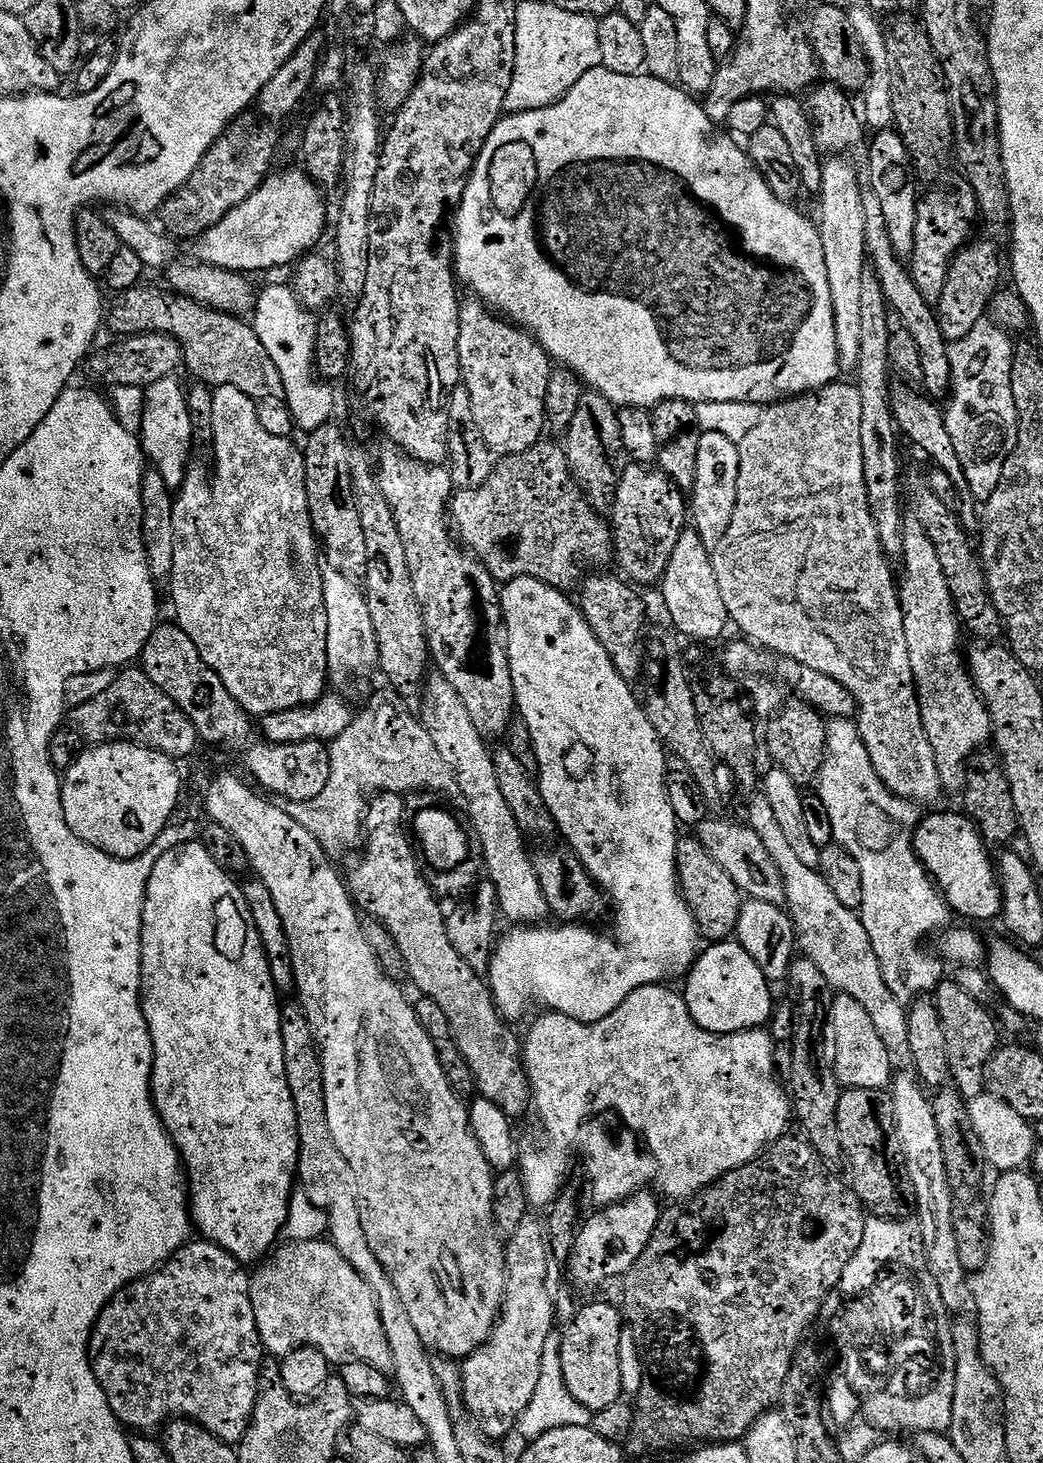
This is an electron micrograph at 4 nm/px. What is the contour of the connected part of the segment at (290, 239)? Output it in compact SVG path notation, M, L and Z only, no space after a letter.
M303 171L288 172L285 176L269 175L246 202L237 208L232 208L210 230L197 236L194 241L196 247L195 259L201 264L208 264L211 268L225 268L231 272L268 272L271 268L284 268L295 265L316 244L320 231L324 228L324 208L314 192L315 187L309 182Z

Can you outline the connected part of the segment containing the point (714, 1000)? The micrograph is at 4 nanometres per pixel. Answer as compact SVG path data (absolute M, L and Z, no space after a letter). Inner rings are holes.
M716 942L701 951L683 981L684 1007L702 1030L716 1036L767 1025L772 1016L770 981L739 942Z

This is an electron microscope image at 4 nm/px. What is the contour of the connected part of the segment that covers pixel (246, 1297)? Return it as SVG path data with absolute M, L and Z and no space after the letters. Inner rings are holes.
M189 1242L176 1251L175 1256L163 1265L159 1270L142 1280L135 1280L127 1288L116 1293L96 1320L96 1327L90 1333L88 1341L88 1354L92 1366L92 1372L98 1378L102 1390L108 1399L110 1410L125 1429L152 1430L167 1425L173 1418L191 1420L194 1424L200 1424L211 1436L216 1436L223 1444L239 1445L243 1440L248 1422L252 1419L252 1411L256 1405L256 1393L258 1391L258 1377L262 1367L262 1345L260 1335L256 1333L252 1299L250 1298L250 1272L245 1265L236 1260L226 1250L222 1250L216 1244L207 1242Z

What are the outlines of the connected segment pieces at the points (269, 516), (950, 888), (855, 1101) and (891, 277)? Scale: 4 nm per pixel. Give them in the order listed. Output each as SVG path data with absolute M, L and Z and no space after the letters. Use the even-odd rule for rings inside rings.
M233 387L217 388L212 394L212 419L210 421L212 427L212 452L216 455L216 469L212 472L212 484L208 480L192 480L185 479L175 493L172 502L172 575L170 583L172 583L172 608L176 611L176 620L180 623L182 631L188 635L190 643L196 647L199 663L204 664L210 670L214 670L214 674L218 674L218 678L222 682L222 686L226 686L226 690L230 693L233 700L240 704L240 707L248 713L252 718L263 718L274 714L275 712L288 712L291 708L303 708L309 704L316 703L321 696L325 695L324 679L329 679L330 673L328 670L328 655L326 654L326 646L324 645L324 631L326 630L326 614L324 613L324 594L319 587L312 585L312 580L296 565L296 556L292 551L296 548L296 535L300 532L300 523L305 523L306 509L308 507L308 499L304 493L304 465L298 459L298 452L292 449L292 440L288 438L275 437L274 434L267 433L260 425L257 416L257 401L251 400L246 394L242 394L240 390L234 390Z
M936 812L921 819L912 838L916 858L955 915L957 912L968 920L992 920L995 916L997 919L1002 912L1003 897L993 857L988 857L989 849L979 828L967 815L957 812Z
M844 1088L837 1102L835 1137L843 1159L848 1159L846 1184L852 1195L873 1217L899 1221L905 1215L904 1204L900 1201L900 1192L884 1153L884 1140L876 1133L880 1124L890 1120L885 1101L883 1104L880 1096L879 1091L870 1088Z
M878 210L874 214L875 216L867 217L864 225L868 258L871 267L872 264L874 266L873 273L880 283L889 307L897 313L919 346L921 381L926 388L925 393L933 399L940 400L940 397L943 395L945 397L951 389L952 368L949 366L949 347L941 333L939 319L933 307L925 302L922 294L919 294L909 269L905 265L903 267L899 261L901 259L894 250L889 236L885 213Z

